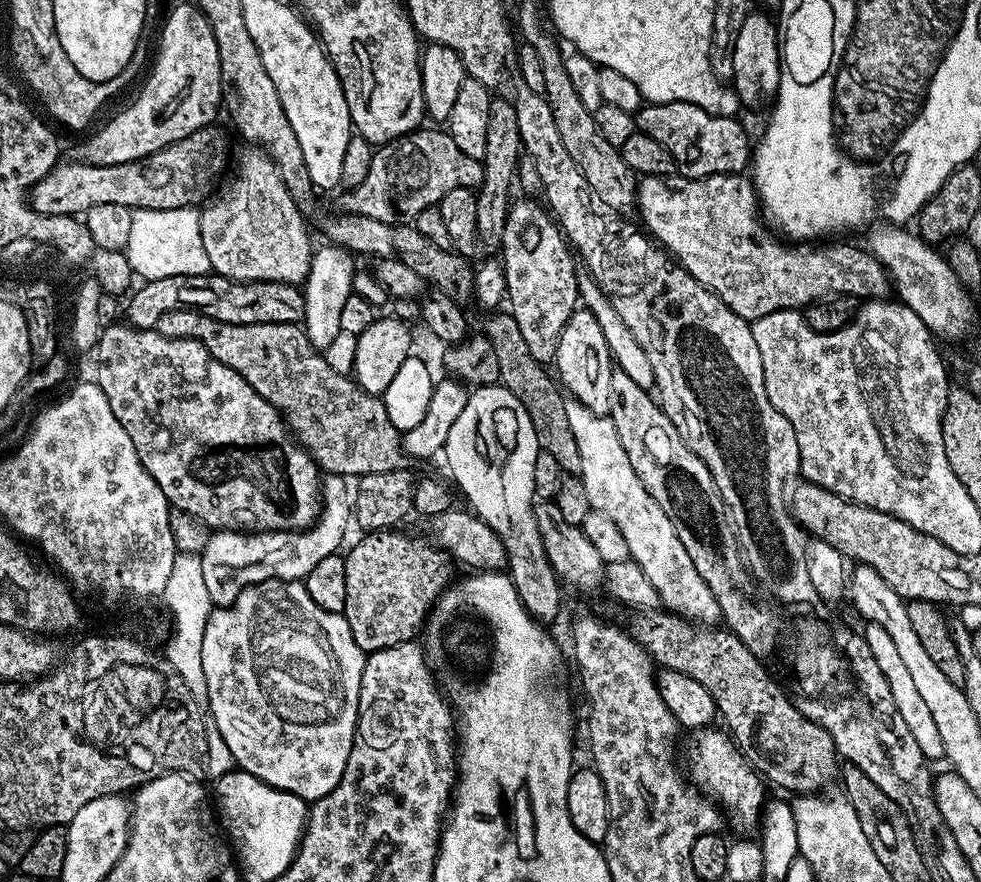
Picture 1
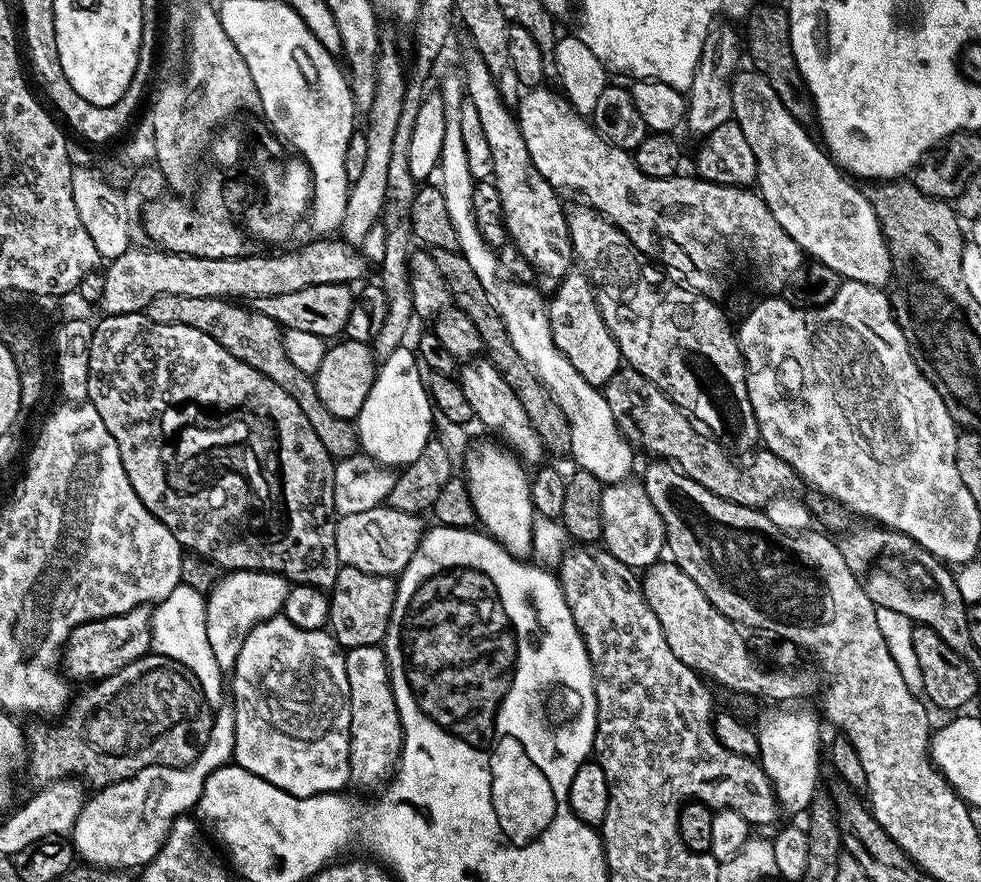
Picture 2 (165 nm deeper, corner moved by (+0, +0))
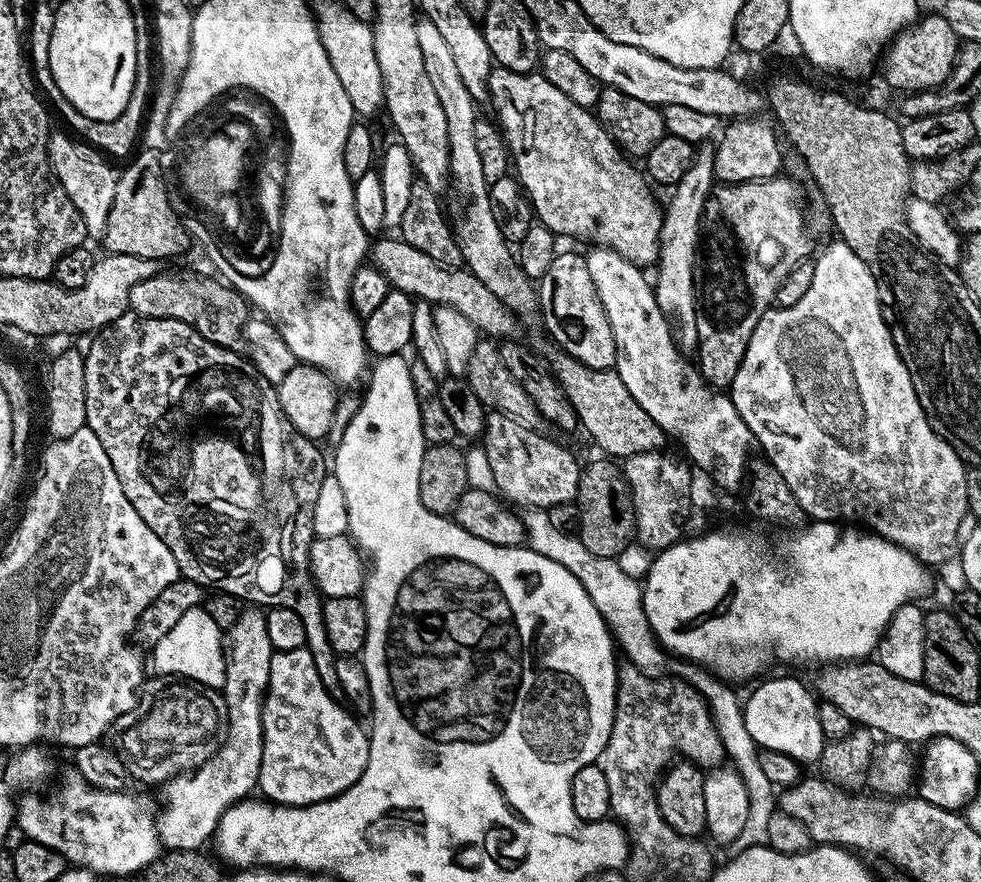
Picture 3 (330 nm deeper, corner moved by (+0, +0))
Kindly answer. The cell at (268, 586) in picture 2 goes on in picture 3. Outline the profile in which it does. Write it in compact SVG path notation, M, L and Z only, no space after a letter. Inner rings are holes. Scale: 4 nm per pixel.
M256 606L245 607L238 622L227 628L223 648L225 682L222 691L228 711L226 739L202 767L164 781L164 808L162 804L156 818L156 829L161 845L168 850L194 852L203 849L204 843L215 837L216 827L225 810L239 800L251 797L260 782L264 753L262 710L264 693L270 682L270 658L274 651L270 634L266 634L265 613Z

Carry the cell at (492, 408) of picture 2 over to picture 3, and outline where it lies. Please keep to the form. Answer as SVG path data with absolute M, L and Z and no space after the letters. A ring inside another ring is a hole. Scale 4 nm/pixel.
M489 411L484 417L484 435L482 437L482 447L493 470L495 491L509 505L517 506L521 504L524 510L550 509L559 504L570 504L576 499L578 482L580 481L581 461L576 461L576 456L568 448L563 448L556 440L551 440L548 436L543 436L543 431L522 426L522 422L514 422L501 412Z

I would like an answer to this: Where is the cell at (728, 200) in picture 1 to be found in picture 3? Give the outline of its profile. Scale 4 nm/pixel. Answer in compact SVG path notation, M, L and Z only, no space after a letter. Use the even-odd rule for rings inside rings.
M499 66L493 67L488 79L488 95L491 107L496 107L497 117L495 116L495 119L498 121L500 131L504 134L504 141L508 143L509 157L514 161L514 175L520 181L520 185L524 187L525 194L528 195L535 219L539 223L545 224L547 228L556 233L557 237L577 236L580 240L590 240L589 242L595 242L597 245L613 248L623 258L628 259L630 263L639 266L647 266L646 264L655 265L660 254L660 231L663 228L664 222L661 201L659 204L652 197L651 190L653 191L653 189L650 187L649 181L642 175L641 169L637 165L636 169L634 165L627 164L627 162L632 162L629 162L626 159L625 153L617 148L615 140L608 135L607 130L600 125L600 121L596 119L595 115L589 109L570 102L570 98L566 98L566 94L562 94L562 90L558 90L558 86L550 86L548 79L542 74L515 72L514 70L506 70Z

